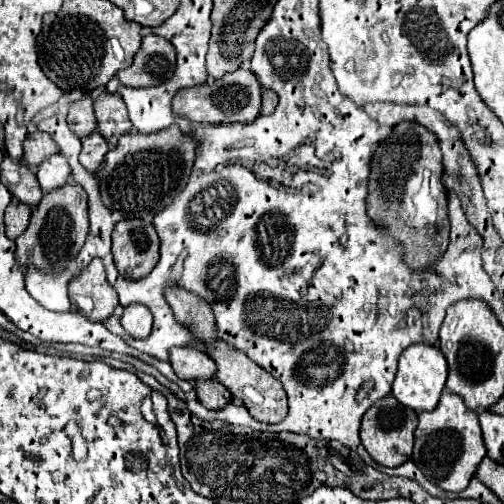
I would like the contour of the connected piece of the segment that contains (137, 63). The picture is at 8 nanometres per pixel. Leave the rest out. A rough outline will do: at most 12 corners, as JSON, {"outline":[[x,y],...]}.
{"outline":[[143,38],[133,66],[117,78],[125,86],[159,86],[175,72],[175,46]]}

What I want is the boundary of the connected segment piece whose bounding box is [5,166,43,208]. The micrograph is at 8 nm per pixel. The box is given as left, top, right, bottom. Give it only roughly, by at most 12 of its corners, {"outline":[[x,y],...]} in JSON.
{"outline":[[21,166],[19,184],[9,184],[9,192],[35,208],[43,198],[37,176]]}

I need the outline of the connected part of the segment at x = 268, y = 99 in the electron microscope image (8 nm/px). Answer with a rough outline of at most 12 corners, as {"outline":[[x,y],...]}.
{"outline":[[273,90],[263,92],[263,114],[275,110],[279,96]]}

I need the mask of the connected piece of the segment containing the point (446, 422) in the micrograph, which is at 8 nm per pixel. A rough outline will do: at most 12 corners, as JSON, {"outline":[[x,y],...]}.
{"outline":[[443,390],[419,414],[411,458],[465,490],[485,454],[477,414]]}

